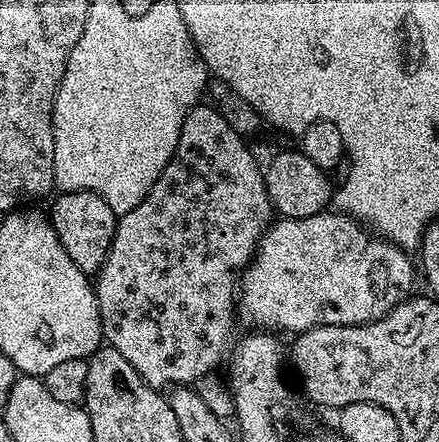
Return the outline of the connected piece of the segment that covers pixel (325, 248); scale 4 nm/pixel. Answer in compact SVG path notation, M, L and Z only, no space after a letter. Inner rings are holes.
M325 212L306 216L305 218L280 218L273 221L268 229L260 235L260 243L256 245L256 252L252 255L251 262L243 267L238 278L238 318L245 322L248 328L255 328L260 332L281 332L280 330L292 330L299 332L309 330L315 326L361 326L367 322L373 322L385 316L394 309L398 303L413 293L412 281L418 278L418 274L412 271L412 262L409 251L401 250L393 242L381 238L375 233L369 232L361 223L357 222L351 214L343 212Z

